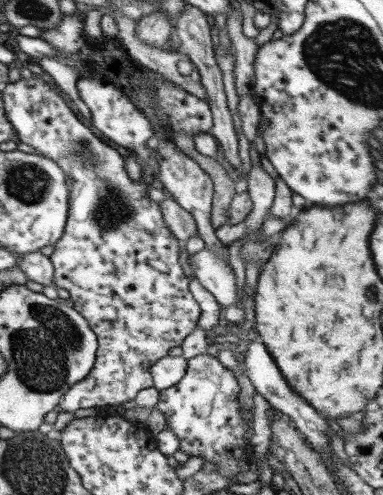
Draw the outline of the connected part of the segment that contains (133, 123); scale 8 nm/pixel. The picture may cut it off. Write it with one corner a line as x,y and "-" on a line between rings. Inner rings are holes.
79,79
76,83
79,97
91,110
91,122
109,139
127,149
134,150
139,156
151,159
152,150
145,146
149,138
153,138
155,130
151,121
138,109
134,102
121,90
98,79

